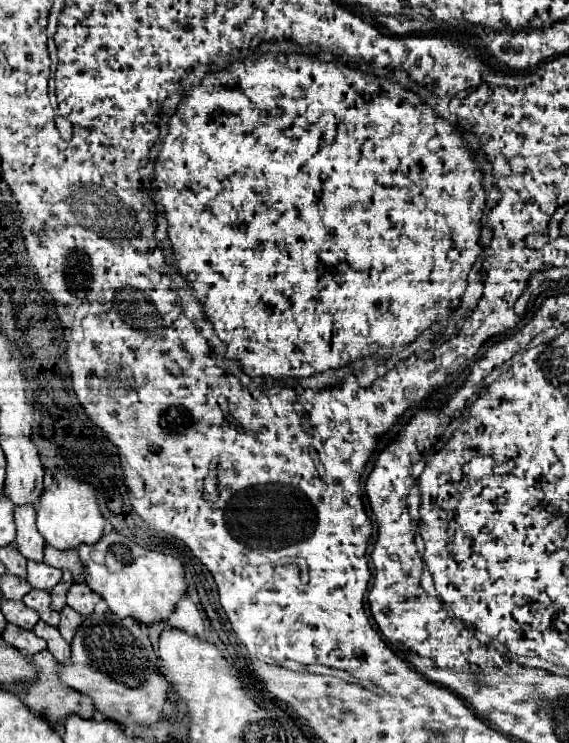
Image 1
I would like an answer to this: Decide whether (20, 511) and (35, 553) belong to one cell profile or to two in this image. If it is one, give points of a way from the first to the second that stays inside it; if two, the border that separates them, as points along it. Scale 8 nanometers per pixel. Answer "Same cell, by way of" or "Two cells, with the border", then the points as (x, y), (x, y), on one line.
Same cell, by way of (34, 538)

